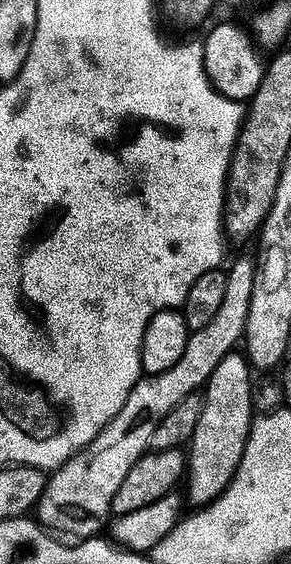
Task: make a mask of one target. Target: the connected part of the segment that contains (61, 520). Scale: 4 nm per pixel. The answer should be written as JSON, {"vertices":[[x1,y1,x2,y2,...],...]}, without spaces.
{"vertices":[[253,258,238,260,227,272,228,288,219,315,204,329,191,334,183,357,167,373,143,376,128,395,124,407,84,450,53,472,36,508,37,520,56,535,85,541,99,536,104,519,111,516,116,493,128,474,145,456,159,425,186,397,203,390,224,357,233,354,246,334,247,315,255,285,256,263]]}

